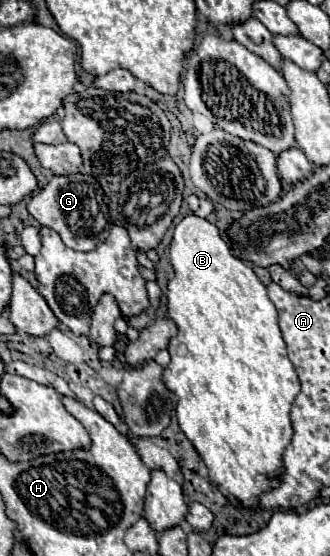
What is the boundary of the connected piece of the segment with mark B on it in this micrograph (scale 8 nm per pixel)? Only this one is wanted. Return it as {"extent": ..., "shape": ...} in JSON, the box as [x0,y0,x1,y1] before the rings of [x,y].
{"extent":[162,214,300,508],"shape":[[[186,214],[176,226],[174,226],[174,234],[172,234],[172,242],[170,242],[170,262],[172,262],[172,268],[174,268],[174,278],[170,278],[168,282],[168,294],[166,294],[166,314],[168,318],[178,326],[178,334],[174,338],[170,338],[168,342],[168,352],[170,352],[170,364],[164,368],[164,374],[162,374],[162,380],[164,384],[168,386],[168,390],[176,396],[176,418],[178,418],[178,424],[182,428],[182,432],[186,434],[186,438],[194,444],[194,448],[198,450],[200,458],[204,460],[204,464],[208,466],[208,476],[210,476],[210,482],[218,486],[218,490],[226,496],[226,494],[232,494],[236,496],[244,506],[248,508],[254,508],[258,504],[258,496],[276,486],[278,480],[270,480],[268,476],[270,474],[276,474],[282,470],[282,454],[284,454],[284,448],[290,444],[290,438],[292,438],[292,424],[290,424],[290,408],[292,408],[292,402],[296,398],[296,394],[300,392],[300,382],[298,382],[298,374],[296,374],[296,368],[292,366],[292,362],[288,360],[288,354],[286,354],[286,344],[284,344],[284,338],[282,338],[282,332],[280,332],[280,326],[278,326],[278,314],[276,314],[276,308],[274,304],[270,302],[268,294],[266,294],[266,286],[258,280],[256,272],[246,264],[242,262],[240,258],[234,258],[228,242],[222,238],[220,230],[216,224],[212,224],[210,220],[206,218],[200,218],[196,214]]]}

